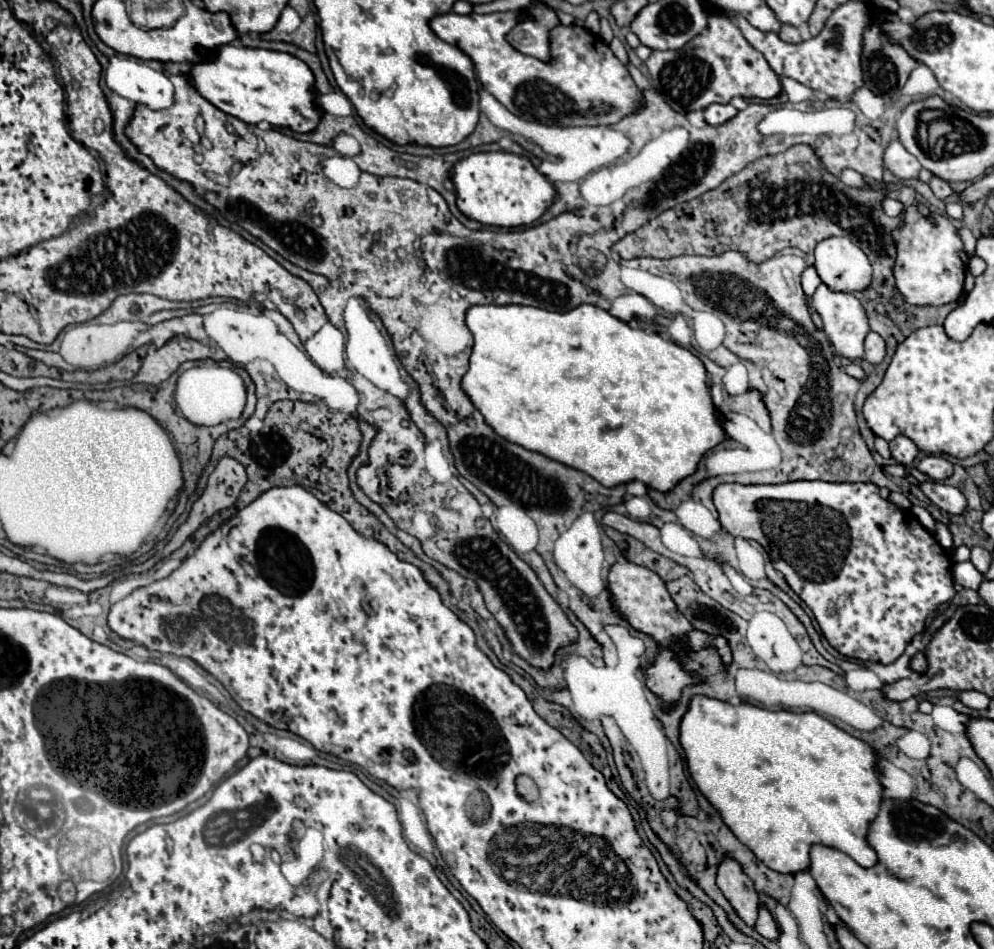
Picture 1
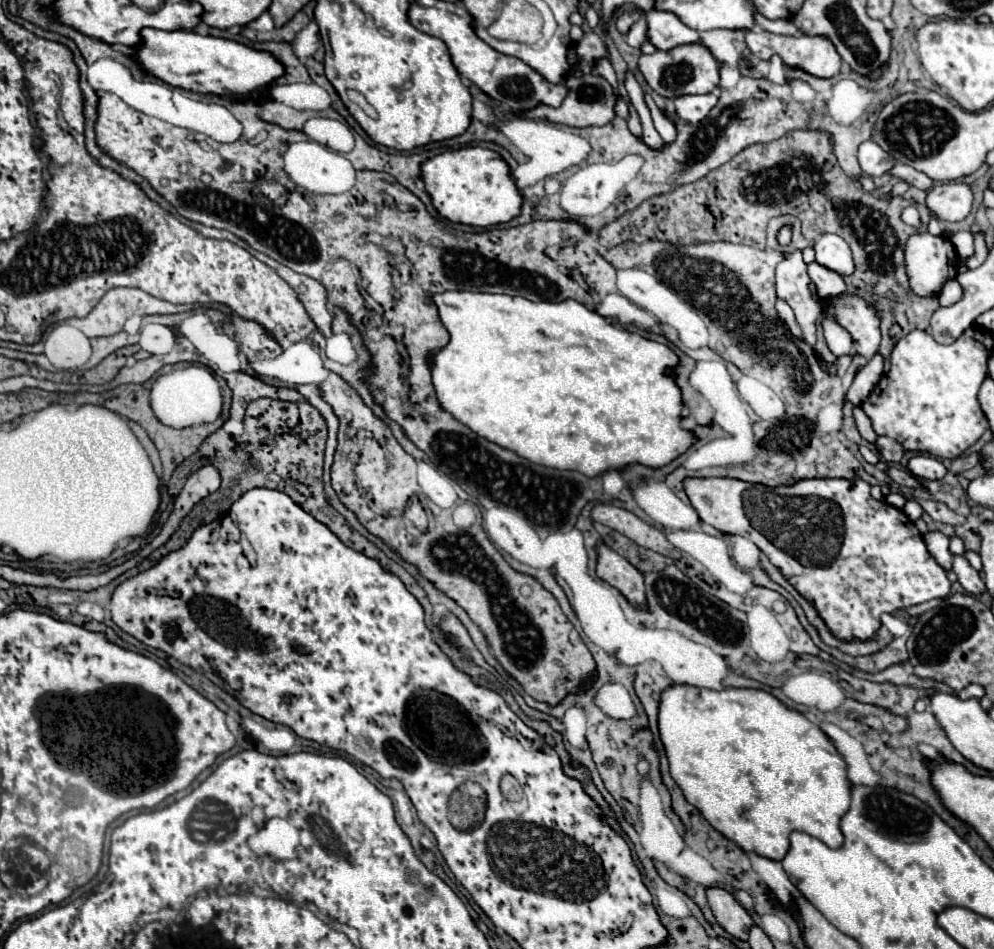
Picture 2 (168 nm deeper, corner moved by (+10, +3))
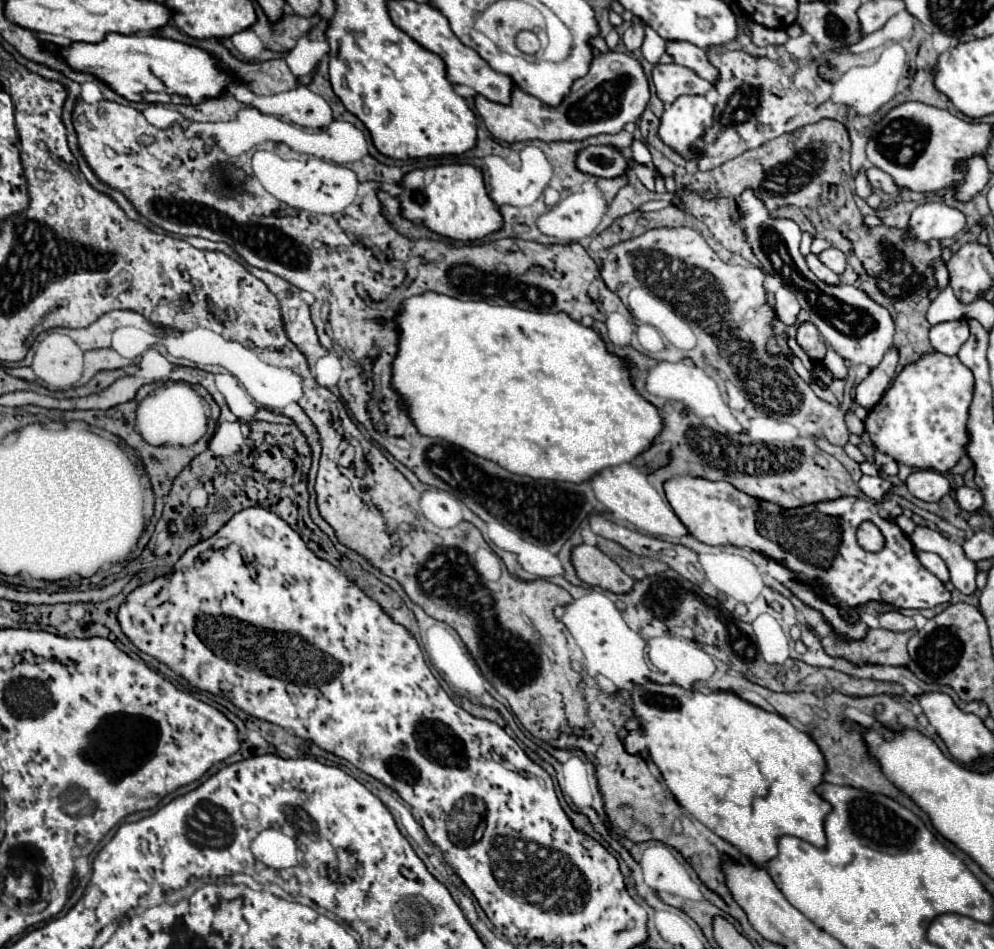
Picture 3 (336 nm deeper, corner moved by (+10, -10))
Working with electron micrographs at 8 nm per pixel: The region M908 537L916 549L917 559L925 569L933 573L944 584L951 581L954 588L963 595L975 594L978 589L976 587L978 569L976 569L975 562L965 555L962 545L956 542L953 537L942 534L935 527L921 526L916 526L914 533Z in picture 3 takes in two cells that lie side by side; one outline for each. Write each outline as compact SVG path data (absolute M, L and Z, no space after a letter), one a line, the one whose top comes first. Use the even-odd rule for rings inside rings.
M916 526L909 540L916 550L930 553L937 553L947 564L950 581L957 591L963 595L973 595L977 591L975 562L967 558L962 545L956 542L953 537L948 537L935 527Z
M916 550L916 555L921 565L933 573L937 579L940 579L944 584L950 581L947 564L937 553Z

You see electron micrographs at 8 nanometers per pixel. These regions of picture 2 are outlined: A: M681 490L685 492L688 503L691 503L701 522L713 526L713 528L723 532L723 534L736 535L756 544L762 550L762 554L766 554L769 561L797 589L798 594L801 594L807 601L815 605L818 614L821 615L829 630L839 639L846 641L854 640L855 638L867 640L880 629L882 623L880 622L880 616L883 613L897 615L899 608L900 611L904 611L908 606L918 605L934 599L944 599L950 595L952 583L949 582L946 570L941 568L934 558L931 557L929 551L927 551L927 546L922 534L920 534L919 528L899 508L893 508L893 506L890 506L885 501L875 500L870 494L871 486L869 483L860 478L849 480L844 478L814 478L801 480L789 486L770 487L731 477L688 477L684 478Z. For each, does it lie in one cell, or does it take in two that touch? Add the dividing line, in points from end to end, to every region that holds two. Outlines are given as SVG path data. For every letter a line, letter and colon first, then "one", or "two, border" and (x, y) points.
A: one

